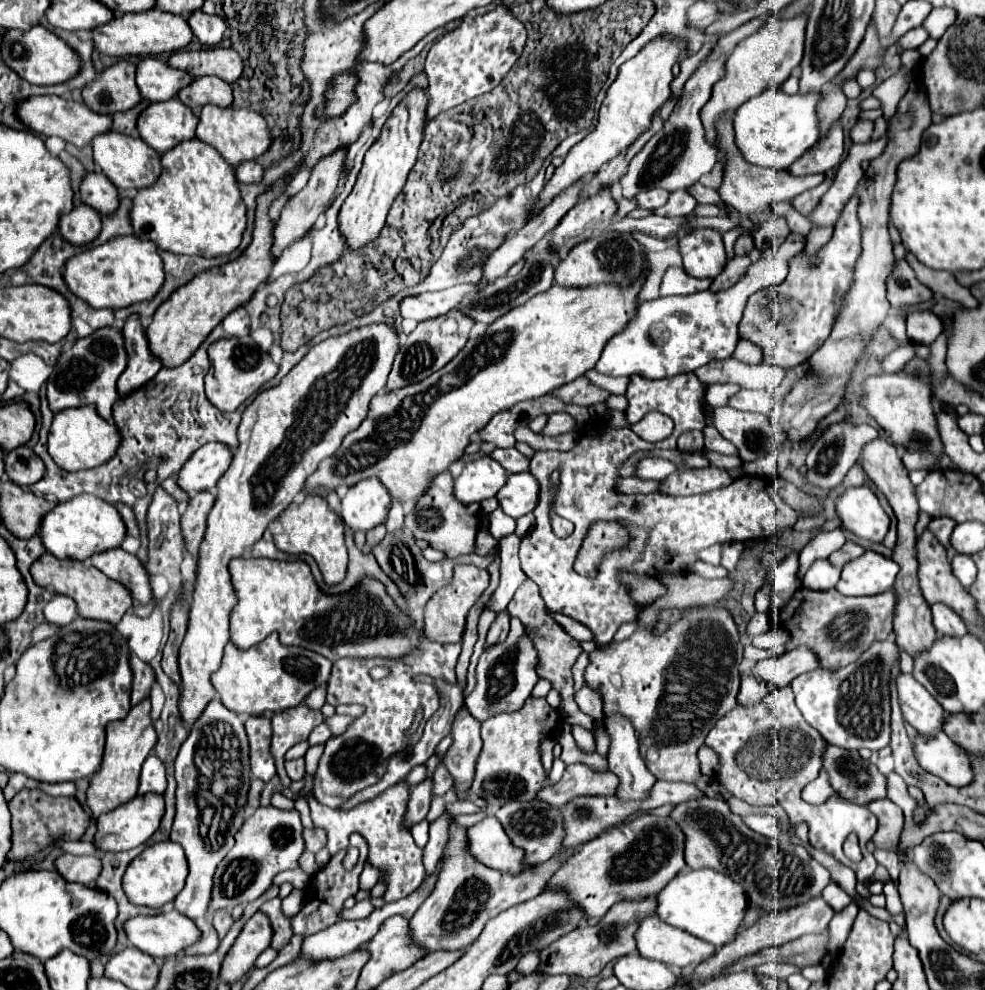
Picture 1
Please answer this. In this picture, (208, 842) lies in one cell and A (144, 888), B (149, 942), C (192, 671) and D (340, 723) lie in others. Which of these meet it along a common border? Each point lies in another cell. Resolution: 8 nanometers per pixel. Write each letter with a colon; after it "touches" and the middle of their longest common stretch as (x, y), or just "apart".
A: touches (187, 864)
B: touches (194, 925)
C: touches (202, 712)
D: apart

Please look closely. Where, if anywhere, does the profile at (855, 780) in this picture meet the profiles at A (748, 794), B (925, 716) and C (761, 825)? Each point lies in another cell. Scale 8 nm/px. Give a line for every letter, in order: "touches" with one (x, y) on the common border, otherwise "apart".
A: touches (849, 800)
B: apart
C: apart

